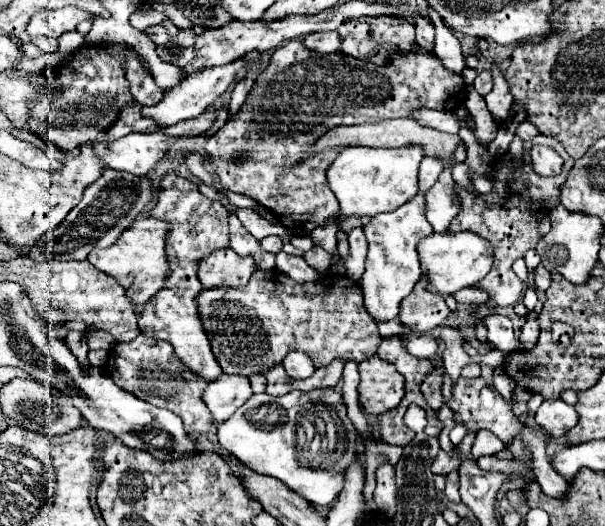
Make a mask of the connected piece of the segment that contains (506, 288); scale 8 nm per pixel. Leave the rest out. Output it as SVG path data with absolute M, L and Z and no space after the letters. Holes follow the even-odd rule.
M536 137L534 141L528 141L524 145L524 157L526 157L526 167L524 167L524 175L516 175L512 171L512 165L500 165L500 161L496 161L494 169L490 175L494 175L494 193L490 195L480 195L480 197L474 197L472 193L468 193L466 189L462 187L456 187L458 195L462 197L462 211L458 217L452 219L448 231L452 233L458 233L458 231L472 231L478 235L482 235L484 239L488 239L492 245L494 245L494 265L492 265L492 271L480 281L476 283L474 287L482 287L490 293L490 299L500 305L500 307L508 307L508 305L516 305L520 295L522 295L522 289L526 287L518 277L516 273L512 271L512 263L522 257L528 249L534 249L540 241L540 231L536 227L536 219L540 215L542 209L550 209L554 205L558 205L558 195L560 195L560 185L566 181L568 177L568 171L572 169L572 163L574 159L566 153L566 149L556 141L556 139L550 139L550 137ZM532 145L548 145L552 149L556 149L556 153L564 159L564 167L562 167L562 173L560 175L554 175L554 177L542 177L534 171L532 167L532 161L530 161L530 147Z

